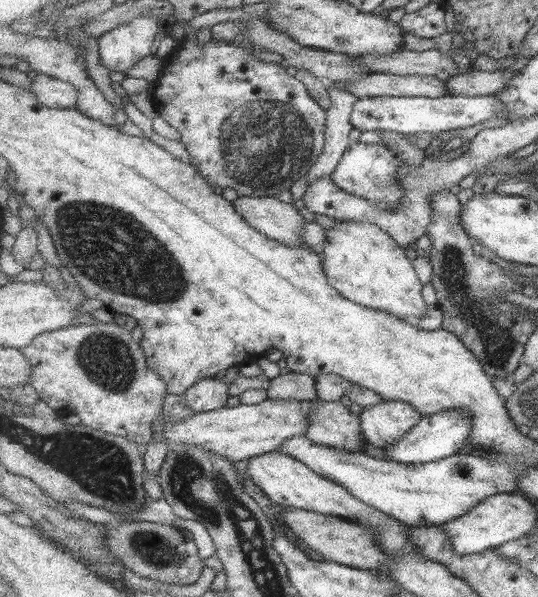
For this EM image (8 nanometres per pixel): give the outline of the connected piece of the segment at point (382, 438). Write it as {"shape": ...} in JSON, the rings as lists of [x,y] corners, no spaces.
{"shape":[[[392,399],[364,408],[359,416],[366,441],[384,449],[406,437],[424,417],[410,403]]]}

